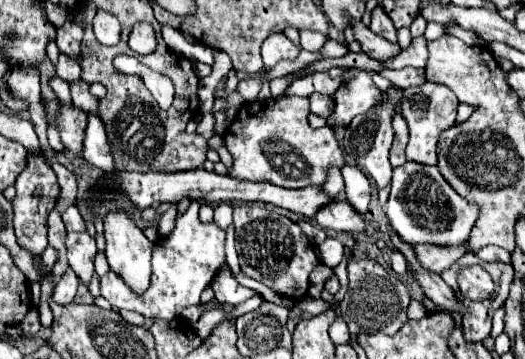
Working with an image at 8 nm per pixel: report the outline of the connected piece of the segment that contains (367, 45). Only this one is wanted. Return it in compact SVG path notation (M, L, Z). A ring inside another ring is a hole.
M362 21L352 23L352 27L354 27L354 37L362 43L362 51L364 51L366 55L370 55L372 59L386 61L386 59L396 57L396 55L402 51L398 43L390 43L390 41L386 41L382 35L372 33L368 27L362 25Z

